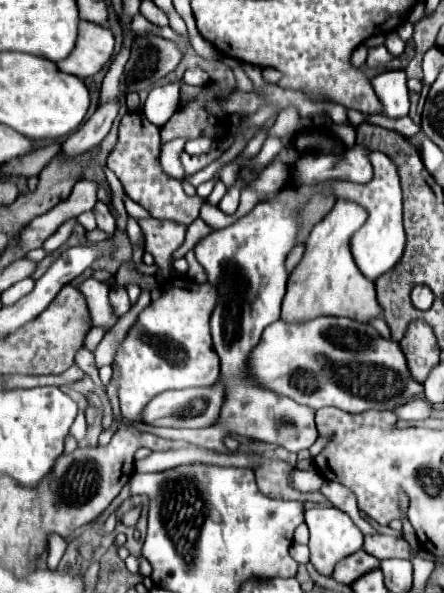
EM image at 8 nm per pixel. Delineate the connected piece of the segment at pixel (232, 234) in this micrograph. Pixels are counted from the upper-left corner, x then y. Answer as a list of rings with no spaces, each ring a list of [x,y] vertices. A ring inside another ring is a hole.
[[[286,191],[276,201],[258,203],[248,215],[240,217],[236,223],[208,233],[194,245],[192,251],[194,251],[198,263],[206,269],[208,281],[212,285],[216,285],[218,297],[220,297],[218,305],[212,313],[212,319],[210,319],[210,327],[212,327],[214,349],[220,357],[222,385],[226,385],[226,401],[222,403],[222,413],[220,413],[218,421],[210,427],[204,427],[204,429],[146,429],[146,431],[152,431],[166,439],[180,439],[180,441],[186,441],[186,443],[192,443],[192,445],[198,445],[198,447],[204,447],[204,449],[210,449],[216,453],[224,453],[224,437],[234,435],[234,433],[240,437],[254,439],[254,441],[264,441],[264,443],[284,447],[286,451],[292,451],[292,453],[310,449],[312,443],[318,439],[312,409],[298,409],[296,401],[292,401],[290,397],[278,397],[278,395],[270,393],[270,389],[262,389],[262,385],[254,383],[254,377],[250,377],[250,373],[246,373],[246,359],[250,357],[250,351],[254,349],[254,345],[258,345],[262,331],[270,323],[280,319],[280,303],[286,293],[286,279],[288,279],[284,261],[286,261],[288,251],[296,245],[294,243],[296,231],[298,231],[296,217],[304,205],[306,205],[304,197],[300,197],[292,191]]]

